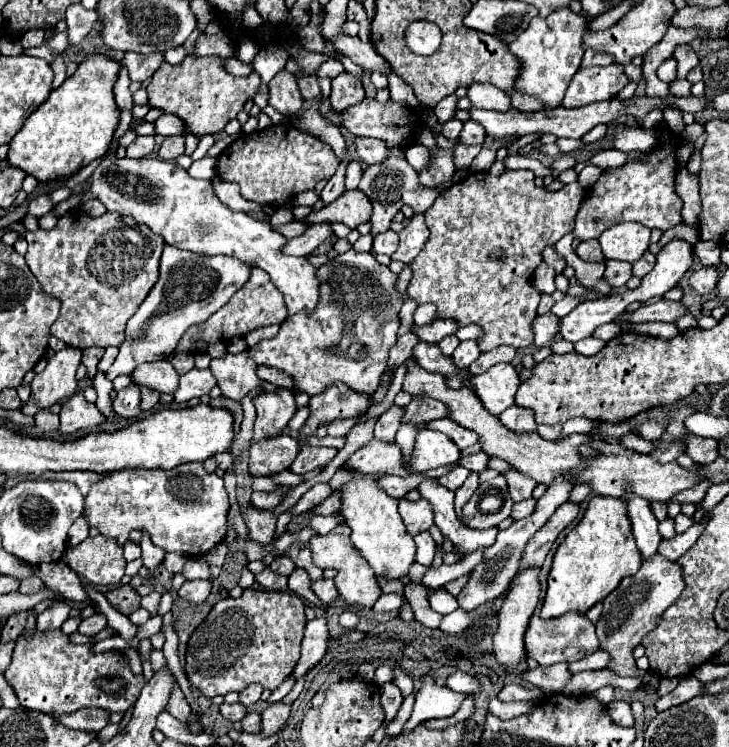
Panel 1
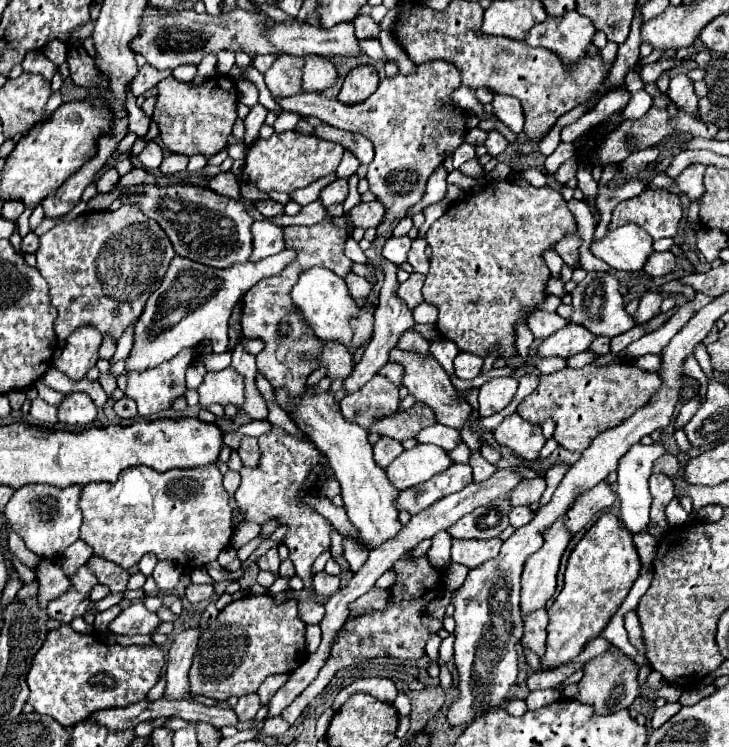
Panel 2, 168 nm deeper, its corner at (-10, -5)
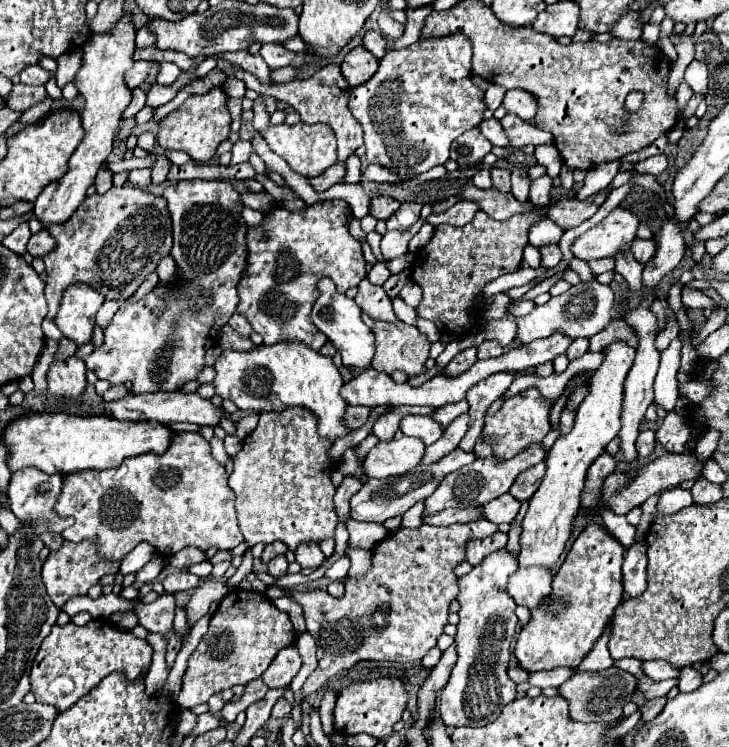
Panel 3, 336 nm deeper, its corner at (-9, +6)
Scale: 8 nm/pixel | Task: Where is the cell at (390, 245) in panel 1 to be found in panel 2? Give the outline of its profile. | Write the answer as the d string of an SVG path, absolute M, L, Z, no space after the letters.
M402 236L402 238L390 238L384 246L384 258L390 260L392 264L404 264L406 262L406 254L410 250L410 244L412 240L408 236Z

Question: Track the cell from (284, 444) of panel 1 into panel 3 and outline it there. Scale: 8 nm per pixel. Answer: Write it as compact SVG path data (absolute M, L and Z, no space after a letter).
M285 409L283 413L261 413L257 429L243 441L243 449L233 459L233 473L229 477L229 487L235 491L235 507L241 533L249 545L283 541L291 551L295 551L305 541L321 543L335 535L337 513L333 505L335 487L331 483L333 463L327 457L327 441L317 435L315 417L307 409Z

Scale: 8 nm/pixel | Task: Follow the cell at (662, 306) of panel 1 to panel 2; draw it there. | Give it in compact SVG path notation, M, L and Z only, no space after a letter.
M588 272L586 278L572 290L572 310L574 312L568 318L568 322L584 324L584 328L590 328L590 332L596 332L596 336L608 336L608 338L614 338L634 328L632 316L624 310L622 296L616 294L618 288L620 288L620 282L608 272Z

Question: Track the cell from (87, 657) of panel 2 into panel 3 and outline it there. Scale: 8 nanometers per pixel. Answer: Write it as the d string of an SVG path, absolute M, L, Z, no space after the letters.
M69 621L67 625L55 625L55 629L43 639L31 667L31 693L39 703L65 711L111 673L125 673L127 681L143 677L151 667L151 659L153 647L149 641L137 639L131 631L119 631L107 623L93 625L93 621L79 627Z

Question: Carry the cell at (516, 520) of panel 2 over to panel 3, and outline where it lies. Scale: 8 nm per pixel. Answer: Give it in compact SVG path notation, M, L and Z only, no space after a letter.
M505 493L503 497L497 497L497 499L489 501L485 505L483 513L489 521L499 525L499 523L511 523L517 517L519 507L521 507L521 503L511 493Z

